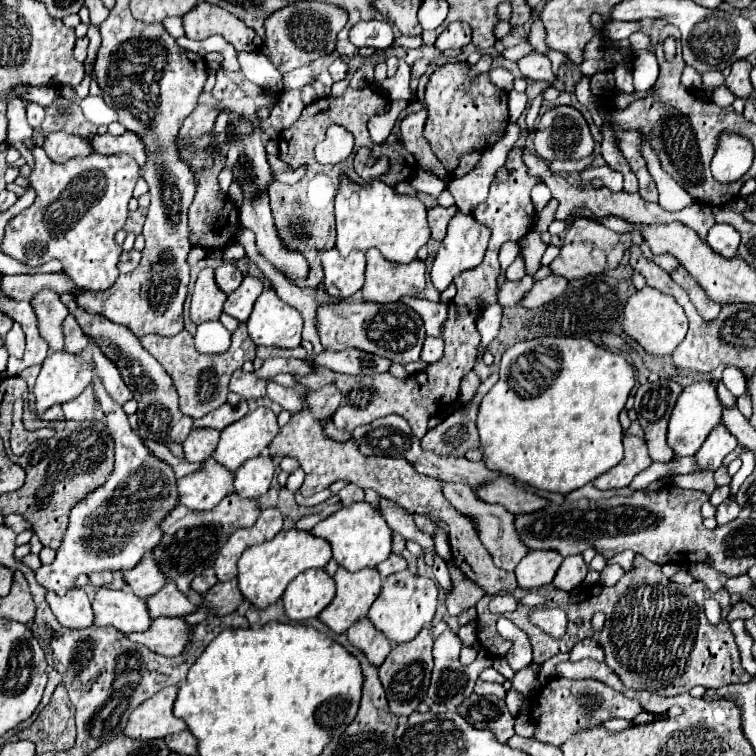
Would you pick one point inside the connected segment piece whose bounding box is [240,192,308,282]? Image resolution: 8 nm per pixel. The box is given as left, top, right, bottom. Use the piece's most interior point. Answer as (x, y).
(256, 217)

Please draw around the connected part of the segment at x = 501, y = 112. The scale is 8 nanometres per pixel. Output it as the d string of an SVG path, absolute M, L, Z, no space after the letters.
M446 62L438 66L428 78L424 102L428 108L424 138L448 172L456 170L464 154L488 150L502 138L508 126L508 94L496 88L486 72L470 78L468 62Z

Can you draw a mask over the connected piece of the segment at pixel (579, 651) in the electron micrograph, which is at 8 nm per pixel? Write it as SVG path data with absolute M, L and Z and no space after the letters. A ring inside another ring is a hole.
M582 640L578 642L572 650L570 650L570 660L584 660L584 658L592 658L592 660L598 660L602 662L604 660L604 652L600 648L600 644L594 644L594 640Z

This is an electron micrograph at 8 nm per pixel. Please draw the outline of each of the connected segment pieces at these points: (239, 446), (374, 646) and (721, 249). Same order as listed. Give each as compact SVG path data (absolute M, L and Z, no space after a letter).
M260 406L222 430L214 458L228 466L228 470L238 470L248 458L260 456L278 430L276 414L270 408Z
M362 618L348 628L348 640L352 646L364 650L374 666L380 666L392 648L390 640L380 634L380 630L374 628L372 620L368 618Z
M714 224L706 234L706 242L720 256L732 258L736 254L736 248L738 248L740 234L730 224Z

